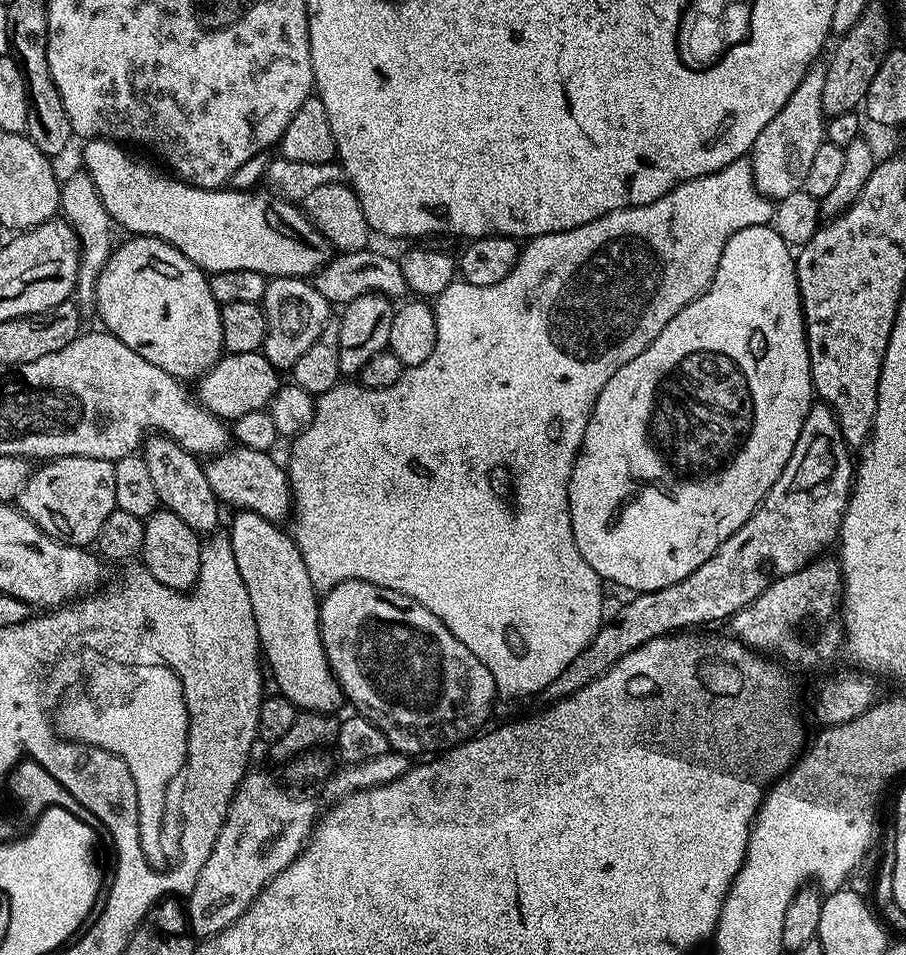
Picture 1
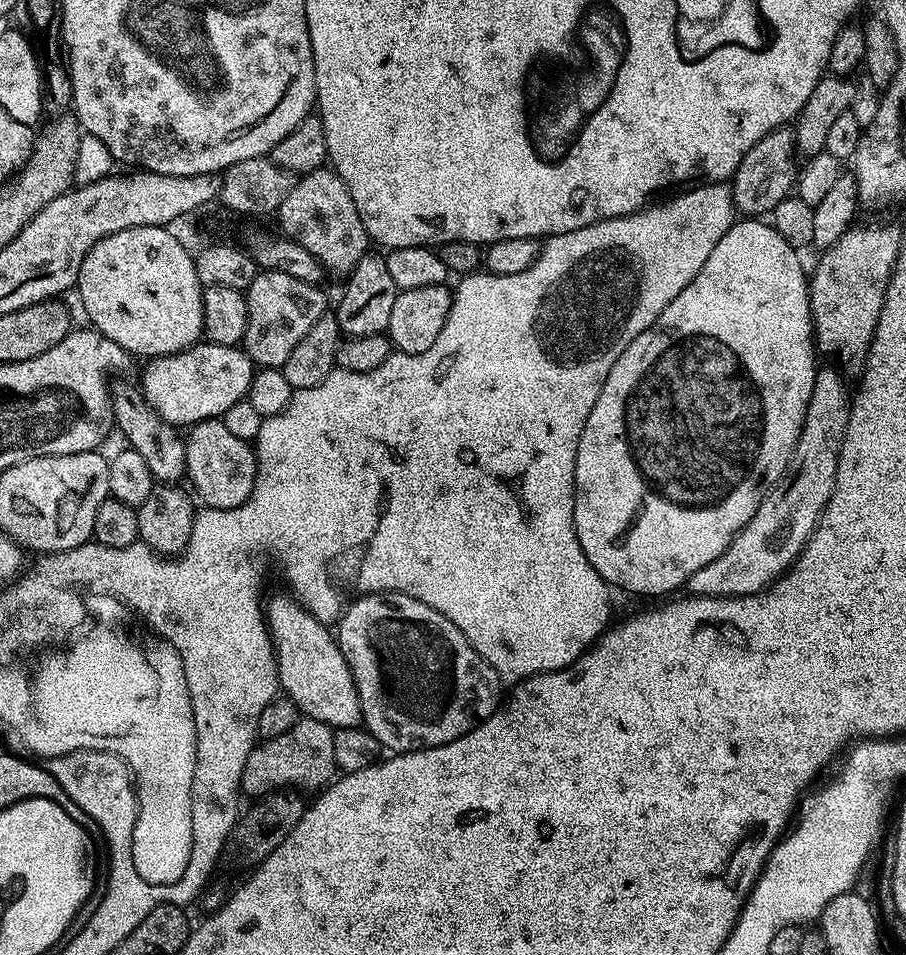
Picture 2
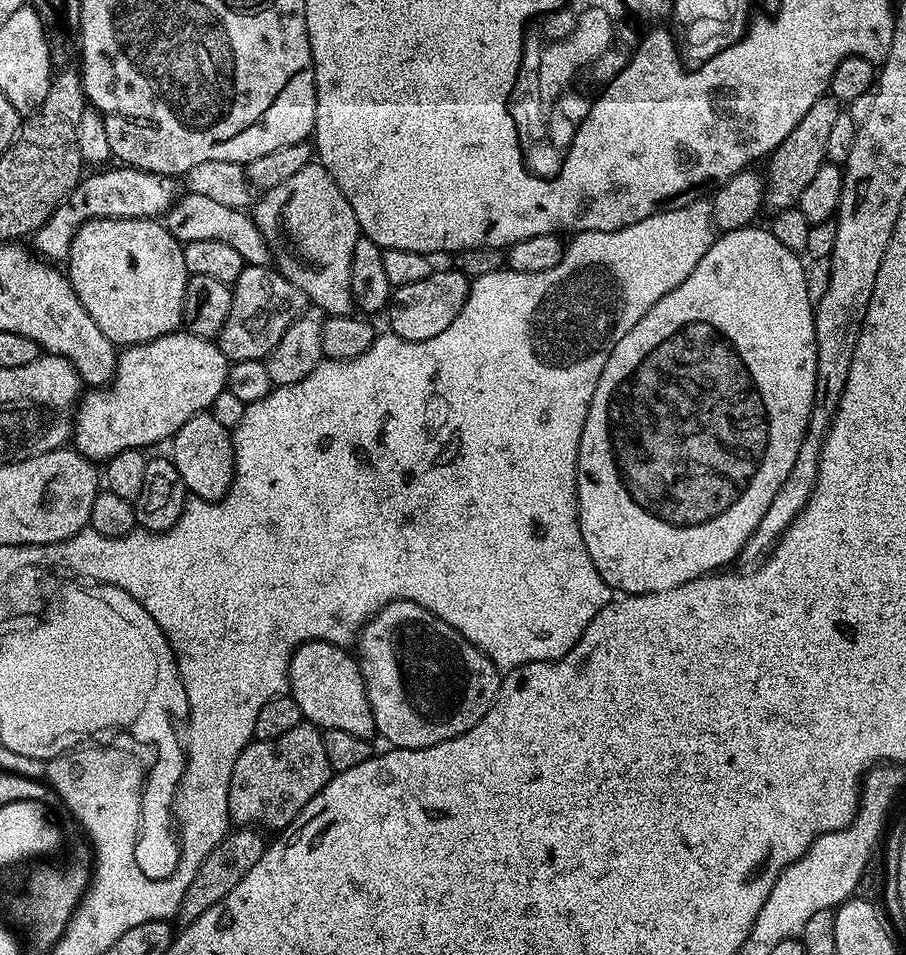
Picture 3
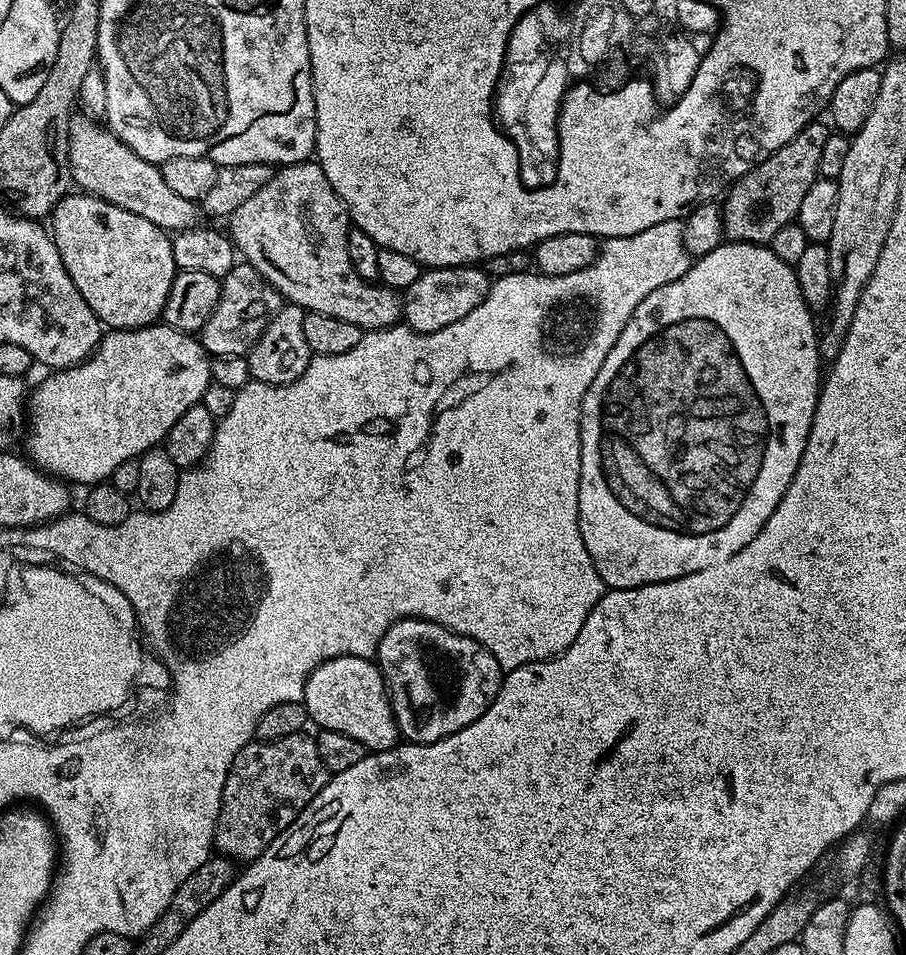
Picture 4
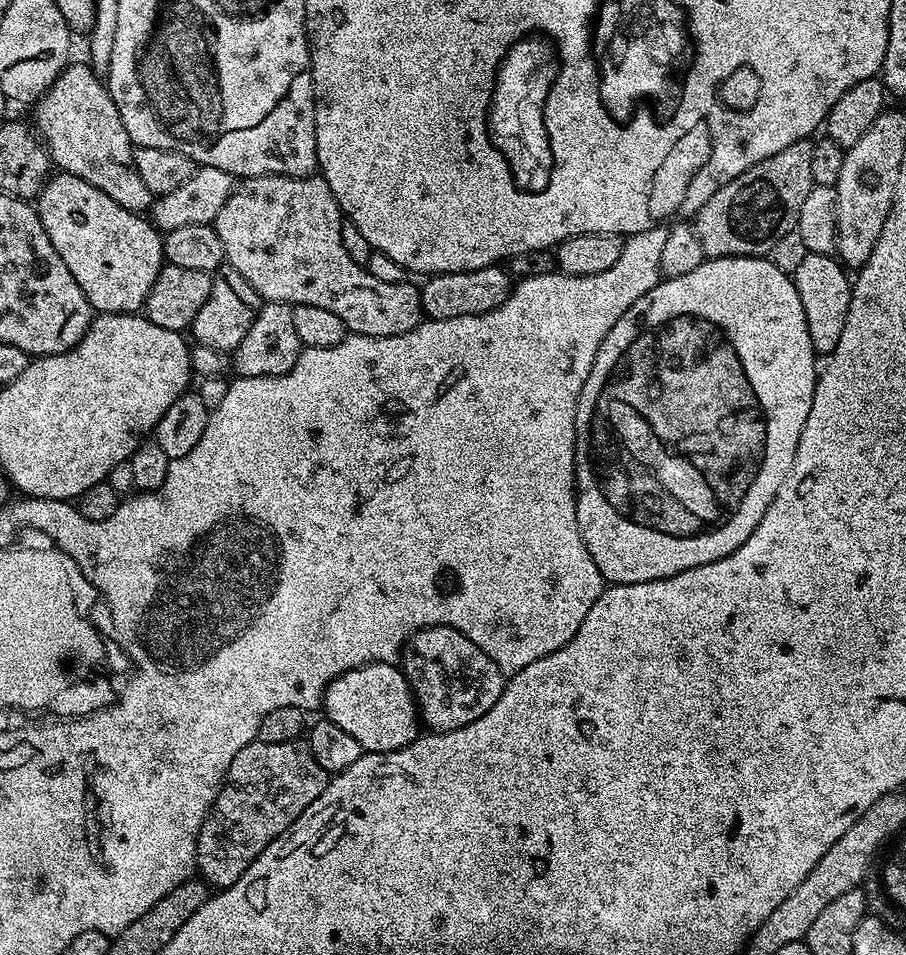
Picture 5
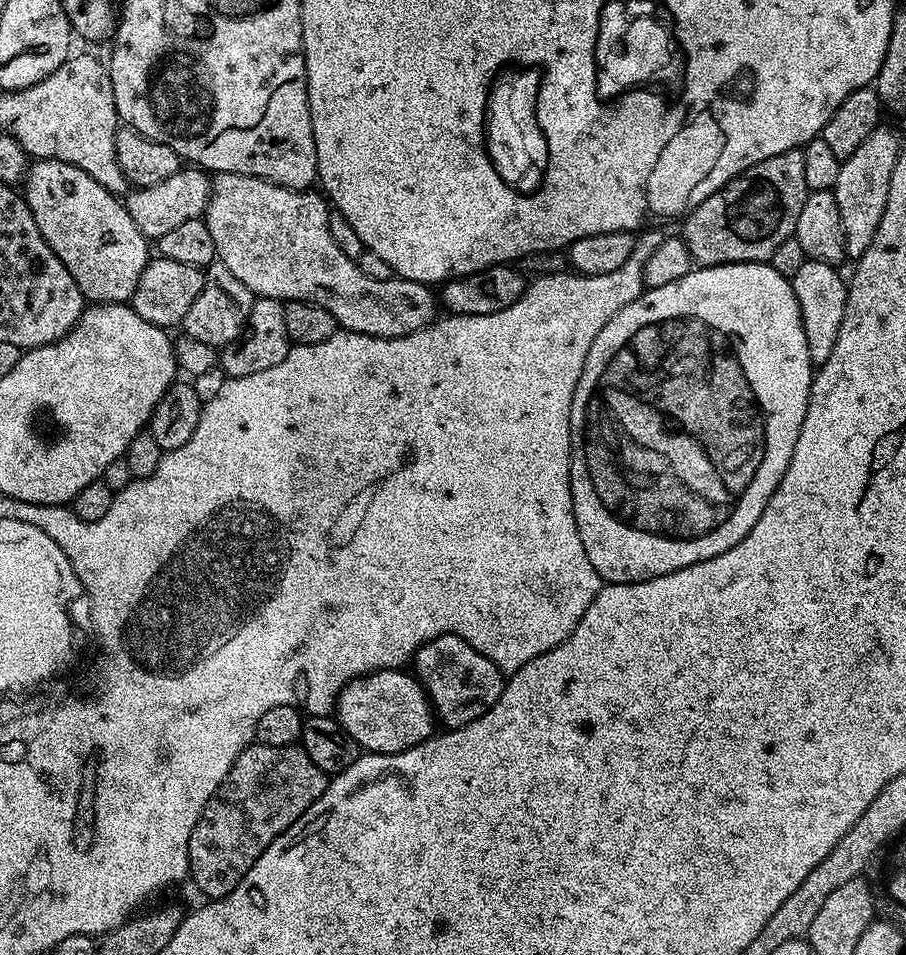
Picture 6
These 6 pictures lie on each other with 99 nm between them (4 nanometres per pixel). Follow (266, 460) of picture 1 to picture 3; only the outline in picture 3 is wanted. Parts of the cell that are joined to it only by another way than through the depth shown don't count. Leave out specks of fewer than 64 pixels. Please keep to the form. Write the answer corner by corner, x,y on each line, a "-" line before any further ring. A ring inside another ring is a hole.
211,411
200,412
194,418
190,418
190,422
186,422
186,426
182,426
174,433
174,435
172,435
170,447
172,447
172,452
170,451
171,462
178,470
178,474
182,474
182,482
184,483
185,488
188,489
189,493
191,493
195,499
221,500
222,497
227,494
227,492
230,490
230,486
232,485
233,478
236,477
236,463
234,462
234,446
232,445
232,434
229,429
223,428
220,423
212,417

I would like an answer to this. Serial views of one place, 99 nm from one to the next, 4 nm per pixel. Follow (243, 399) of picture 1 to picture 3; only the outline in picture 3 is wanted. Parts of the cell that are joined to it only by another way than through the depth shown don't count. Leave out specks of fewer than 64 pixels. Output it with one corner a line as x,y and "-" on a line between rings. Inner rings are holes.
177,330
166,334
162,338
154,338
145,344
129,344
116,357
116,373
112,376
110,386
100,386
95,390
88,390
83,393
82,403
78,408
78,415
74,420
74,447
87,460
93,462
107,462
114,454
118,454
127,448
147,449
147,444
156,444
159,440
164,442
171,441
172,435
181,428
186,426
186,422
190,422
190,418
194,418
200,412
207,412
211,409
214,398
218,398
218,394
225,392
228,386
228,370
230,361
228,357
222,354
219,343
215,339
207,336
196,336
187,330

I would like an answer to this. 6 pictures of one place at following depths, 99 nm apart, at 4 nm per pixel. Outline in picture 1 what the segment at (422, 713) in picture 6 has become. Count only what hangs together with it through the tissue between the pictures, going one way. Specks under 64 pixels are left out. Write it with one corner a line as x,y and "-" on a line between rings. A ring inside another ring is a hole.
243,510
237,511
235,515
236,517
234,517
232,520
232,532
230,531
232,549
234,550
234,562
238,562
238,574
242,574
242,582
246,586
246,594
250,594
250,606
252,607
252,613
254,614
254,622
256,623
256,629
258,630
258,638
260,639
260,651
262,653
263,659
266,661
267,671
270,673
270,676
270,671
272,671
272,676
274,679
276,679
277,686
280,687
277,688
279,695
286,697
286,699
288,699
288,701
290,701
290,703
294,705
297,710
303,710
306,712
326,712
329,714
335,713
335,708
338,707
340,703
343,705
345,703
346,697
344,695
343,690
340,689
339,682
336,681
336,675
332,673
332,667
330,666
330,662
326,658
326,650
322,646
322,638
320,637
320,600
318,599
318,593
316,587
314,586
314,582
310,582
310,570
306,566
306,562
304,561
304,555
298,550
298,546
296,545
295,540
292,539
291,535
289,535
289,533
285,531
285,529
283,532
283,530
280,529
283,527
277,526
275,523
273,523
273,521
267,520
266,518
262,518
258,514
254,514
253,512
245,512

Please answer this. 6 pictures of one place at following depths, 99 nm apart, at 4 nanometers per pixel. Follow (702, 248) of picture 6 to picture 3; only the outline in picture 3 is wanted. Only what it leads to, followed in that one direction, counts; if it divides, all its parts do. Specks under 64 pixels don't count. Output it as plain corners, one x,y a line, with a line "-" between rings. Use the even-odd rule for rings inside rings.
825,94
821,100
814,102
814,106
810,106
810,110
806,110
802,122
798,122
798,126
794,126
794,130
790,130
790,134
786,134
784,141
767,157
764,202
769,209
793,207
799,201
802,190
810,186
814,174
818,174
820,167
827,161
826,145
830,143
830,130
840,111
837,100
831,94

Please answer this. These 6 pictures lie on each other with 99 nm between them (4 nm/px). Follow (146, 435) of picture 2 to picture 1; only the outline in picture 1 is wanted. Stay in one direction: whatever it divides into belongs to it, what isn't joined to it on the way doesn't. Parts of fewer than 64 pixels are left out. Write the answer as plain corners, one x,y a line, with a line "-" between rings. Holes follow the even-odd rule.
163,434
149,435
142,445
142,455
150,470
154,487
158,489
161,505
167,511
178,514
178,518
182,518
182,522
186,522
186,526
190,526
195,532
215,533
222,505
216,499
214,490
210,490
210,482
206,482
204,464
198,457

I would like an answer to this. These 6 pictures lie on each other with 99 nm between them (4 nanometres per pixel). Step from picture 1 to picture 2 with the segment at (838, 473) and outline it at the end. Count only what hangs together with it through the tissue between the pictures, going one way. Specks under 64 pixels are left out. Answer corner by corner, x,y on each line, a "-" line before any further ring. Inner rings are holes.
817,367
804,425
784,476
765,496
754,518
746,522
727,550
686,581
687,591
691,595
753,596
779,580
808,545
808,539
812,537
812,531
834,490
838,454
842,450
852,409
850,388
848,392
848,384
844,381
845,373
832,368

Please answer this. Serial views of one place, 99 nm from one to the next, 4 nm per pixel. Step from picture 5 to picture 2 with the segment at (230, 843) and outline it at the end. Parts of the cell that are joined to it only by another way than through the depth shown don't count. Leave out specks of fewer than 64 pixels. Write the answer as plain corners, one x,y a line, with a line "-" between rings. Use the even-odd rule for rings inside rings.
301,715
298,722
294,722
291,730
286,730
286,734
278,734
278,738
260,740
253,747
250,758
246,758
246,766
242,770
241,789
248,792
252,798
264,798
273,792
284,792
285,790
304,790
300,788
323,789
332,783
337,775
338,769
334,762
334,729
326,722
318,722
314,718

